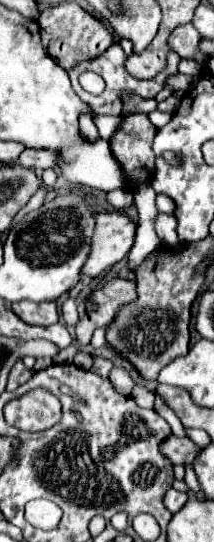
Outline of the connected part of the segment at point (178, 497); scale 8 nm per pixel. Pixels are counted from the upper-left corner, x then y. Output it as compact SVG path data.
M171 488L171 490L167 492L167 496L163 498L165 508L167 508L169 512L173 512L173 514L175 514L177 510L181 510L185 502L187 502L187 494L185 494L185 492L179 492L179 490L175 490L175 488Z

